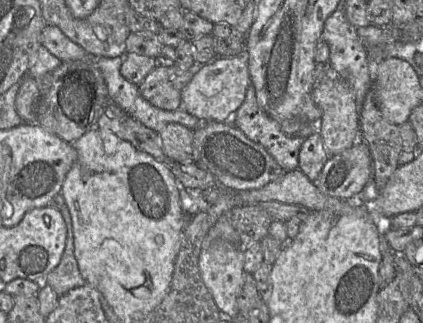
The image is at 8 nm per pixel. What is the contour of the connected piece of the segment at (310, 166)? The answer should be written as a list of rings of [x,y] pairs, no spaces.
[[[316,131],[301,145],[299,151],[300,169],[307,178],[314,182],[329,159],[321,134]]]

